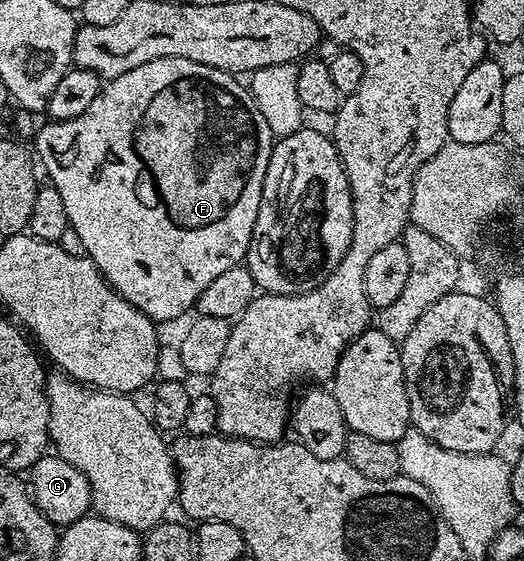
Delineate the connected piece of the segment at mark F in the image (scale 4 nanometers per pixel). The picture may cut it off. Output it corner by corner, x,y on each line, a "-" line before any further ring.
151,60
151,64
139,64
139,68
123,72
123,76
108,79
102,85
99,96
95,96
95,100
91,100
91,104
85,111
79,112
79,116
62,122
46,121
46,126
37,134
36,157
43,170
45,165
45,170
49,173
48,181
57,189
67,208
69,229
74,235
77,233
84,257
90,258
97,265
97,271
117,293
128,300
140,314
152,318
154,323
169,322
188,310
192,311
197,305
199,292
203,292
203,288
207,288
211,280
216,280
222,272
227,272
227,268
246,261
255,228
255,216
259,216
259,200
275,135
271,128
267,128
267,120
263,120
263,112
259,112
253,95
242,83
240,86
237,82
240,81
234,75
207,64
195,64
195,60

